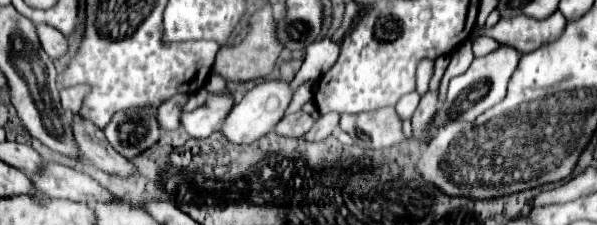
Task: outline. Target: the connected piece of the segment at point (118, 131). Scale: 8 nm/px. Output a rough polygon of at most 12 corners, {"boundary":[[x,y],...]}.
{"boundary":[[153,108],[113,116],[103,134],[125,158],[161,138]]}

